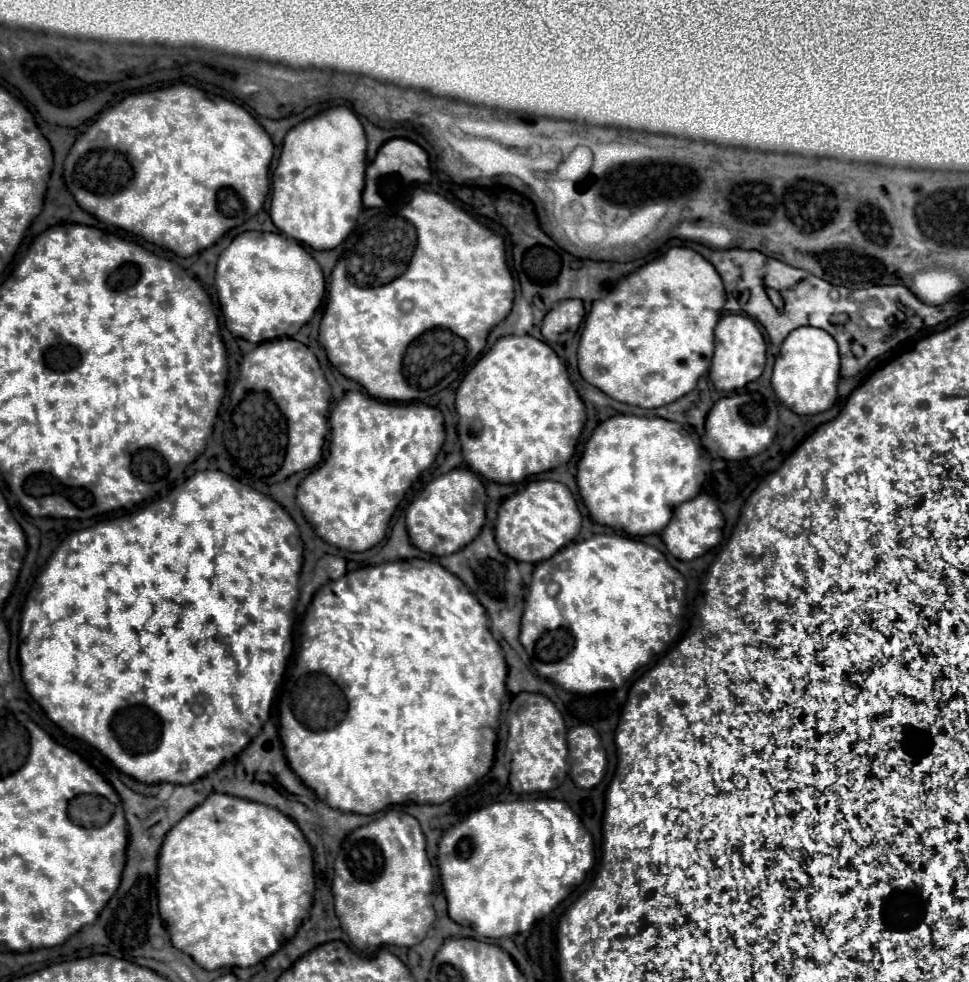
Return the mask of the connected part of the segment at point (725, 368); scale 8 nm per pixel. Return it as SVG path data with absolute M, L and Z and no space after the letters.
M723 314L715 326L715 354L711 360L709 378L721 392L743 388L747 382L757 380L765 368L765 340L755 320L743 314Z

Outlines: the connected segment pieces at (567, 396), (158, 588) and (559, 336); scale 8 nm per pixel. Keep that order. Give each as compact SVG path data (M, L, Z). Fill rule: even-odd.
M503 336L467 372L457 388L459 442L469 468L497 484L517 484L531 474L553 470L571 460L587 422L585 404L573 388L555 350L533 336Z
M221 470L197 472L167 496L141 510L111 518L87 530L70 533L67 540L55 550L47 568L37 578L37 586L33 586L28 594L22 614L19 659L23 682L29 694L35 694L35 702L45 710L49 720L53 720L67 734L97 748L121 772L145 784L191 784L213 772L225 760L235 758L259 734L269 718L273 700L284 693L275 691L285 668L285 674L289 674L295 667L290 661L297 659L296 656L290 656L291 629L301 556L303 544L299 530L283 506ZM91 704L105 704L105 720L99 720L97 714L91 712Z
M561 300L553 310L547 312L541 334L549 342L567 342L573 338L583 322L585 310L581 300Z

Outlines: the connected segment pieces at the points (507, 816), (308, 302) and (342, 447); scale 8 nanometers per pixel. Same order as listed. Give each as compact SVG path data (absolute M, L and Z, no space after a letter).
M539 798L539 800L515 800L515 802L495 802L491 806L485 806L477 812L473 812L469 818L465 818L463 822L459 822L457 826L449 828L441 842L439 842L439 872L441 872L441 882L443 882L443 890L445 890L445 898L449 904L449 916L461 924L461 926L471 926L477 934L485 936L485 938L503 938L503 936L513 936L530 930L535 923L541 920L543 916L547 916L553 908L563 901L571 890L580 885L588 872L595 871L595 858L601 858L602 850L595 846L592 835L586 830L581 819L567 804L561 804L559 800L551 800L551 798Z
M243 232L219 254L215 288L227 330L259 344L279 336L295 336L313 318L324 300L325 277L321 266L293 238L273 232Z
M347 392L331 410L329 422L333 434L329 444L329 458L325 458L325 462L311 470L311 474L303 480L303 484L297 488L295 502L313 526L315 534L327 544L349 552L363 552L385 538L393 510L403 500L407 488L423 470L435 462L435 456L445 440L443 414L437 408L425 404L383 402L371 396L363 396L363 392Z

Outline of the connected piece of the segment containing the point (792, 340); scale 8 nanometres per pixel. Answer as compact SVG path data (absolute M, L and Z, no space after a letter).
M813 326L793 330L781 344L781 352L773 366L771 386L777 398L795 414L819 414L833 406L839 382L839 352L835 338Z

